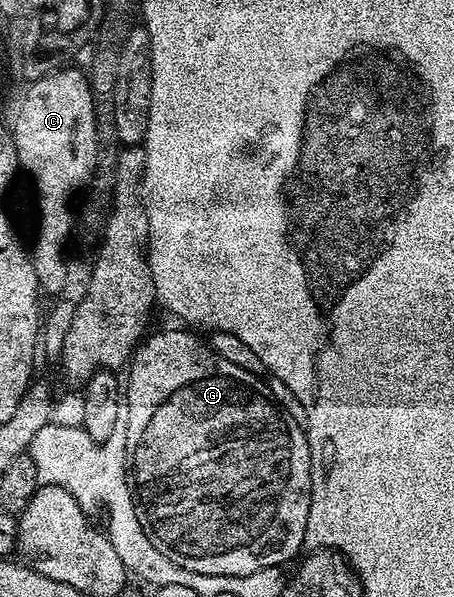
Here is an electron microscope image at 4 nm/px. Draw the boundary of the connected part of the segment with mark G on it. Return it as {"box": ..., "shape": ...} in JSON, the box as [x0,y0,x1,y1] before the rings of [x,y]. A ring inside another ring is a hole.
{"box":[123,330,311,578],"shape":[[[185,330],[159,331],[157,342],[165,346],[165,350],[161,346],[152,346],[149,340],[142,341],[133,351],[127,366],[129,387],[126,385],[123,390],[123,425],[127,432],[125,453],[131,467],[131,485],[135,491],[137,509],[143,515],[159,552],[196,574],[211,574],[219,578],[243,577],[272,566],[284,567],[284,562],[302,553],[305,544],[307,512],[311,504],[309,439],[305,437],[303,426],[272,400],[262,379],[244,370],[239,363],[232,362],[229,356],[216,354],[212,345],[205,343],[204,346],[195,335],[188,334],[193,332]]]}

